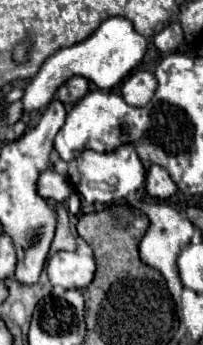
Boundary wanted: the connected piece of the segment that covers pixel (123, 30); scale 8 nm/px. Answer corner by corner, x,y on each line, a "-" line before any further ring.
116,16
116,18
104,20
90,38
86,38
84,42
74,44
70,48
58,50
54,56
50,56
42,64
40,72
28,82
28,86
24,90
24,98
22,98
24,110
32,112
32,110
48,106
52,102
58,86
62,86
72,76
84,76
86,80
92,80
100,90
110,90
110,88
118,86
130,74
130,70
142,62
146,48
148,48
148,40
142,34
138,34
126,18

